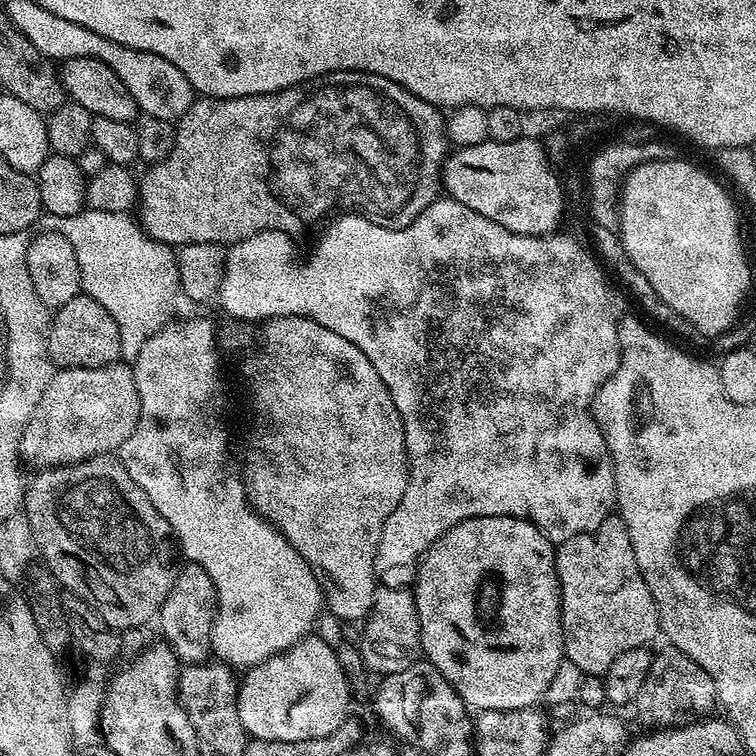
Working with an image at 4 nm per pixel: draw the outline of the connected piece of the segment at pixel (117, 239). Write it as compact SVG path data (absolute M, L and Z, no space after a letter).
M88 208L73 216L55 217L54 228L60 232L62 238L66 238L66 242L70 242L74 258L78 258L83 295L98 302L98 306L102 306L102 310L106 310L106 314L114 318L120 335L121 357L128 362L135 361L138 350L142 350L142 346L146 346L153 334L173 319L176 296L178 300L181 295L173 245L151 240L127 212L102 212Z

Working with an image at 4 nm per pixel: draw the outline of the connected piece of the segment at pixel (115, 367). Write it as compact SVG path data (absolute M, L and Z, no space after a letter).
M117 362L107 364L101 368L62 368L53 371L50 382L34 410L34 414L28 419L28 425L24 427L24 433L20 439L20 458L25 465L33 464L33 469L43 470L45 468L61 468L64 464L77 464L83 460L91 460L93 456L108 456L115 453L130 438L130 434L136 428L136 423L140 417L140 403L138 402L138 392L134 386L134 374L127 363Z

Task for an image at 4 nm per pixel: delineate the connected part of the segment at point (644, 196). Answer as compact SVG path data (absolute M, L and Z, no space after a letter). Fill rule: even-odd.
M683 158L646 161L631 169L623 179L618 199L618 235L624 245L625 254L646 276L657 291L658 298L670 306L689 326L700 331L701 337L728 325L736 313L736 302L743 298L744 280L742 274L746 263L739 258L739 246L732 236L730 214L726 212L724 196L712 179L696 176L687 168Z

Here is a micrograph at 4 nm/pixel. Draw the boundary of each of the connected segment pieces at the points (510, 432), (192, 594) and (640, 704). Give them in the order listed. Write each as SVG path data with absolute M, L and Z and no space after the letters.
M437 198L429 204L410 226L405 228L383 228L378 226L372 220L367 220L364 216L354 216L351 214L340 214L331 221L332 225L320 236L320 241L316 244L316 249L309 254L305 260L299 260L296 257L296 248L292 245L293 237L287 232L256 232L250 238L239 240L236 244L227 249L224 257L224 273L220 283L218 293L218 304L228 304L228 312L236 312L236 316L276 316L276 312L304 312L304 316L316 316L320 324L328 324L328 328L336 328L336 332L348 336L348 340L356 340L368 356L372 356L372 361L376 363L376 368L380 368L380 376L388 380L392 387L392 396L396 396L396 404L400 404L400 412L404 412L404 420L408 420L408 452L412 452L412 488L408 488L408 496L404 496L404 504L396 508L396 513L392 519L386 521L384 532L380 536L380 541L376 546L376 578L385 588L408 588L416 579L416 572L420 569L421 557L428 551L428 548L437 540L437 538L446 531L447 528L454 527L458 522L468 520L469 518L478 518L479 516L513 516L519 520L528 520L547 540L554 546L565 544L569 538L578 535L579 532L590 532L592 529L605 523L608 516L613 515L616 508L616 483L614 482L614 472L612 470L612 460L608 456L608 447L604 441L604 434L599 426L596 425L596 419L592 416L592 401L596 398L596 389L604 381L609 380L614 374L618 363L618 320L612 317L612 308L608 305L608 284L604 281L601 265L594 259L593 253L583 248L572 236L560 236L561 234L549 234L546 236L523 236L514 234L494 222L490 218L482 218L482 214L474 214L466 206L462 206L457 200L451 198Z
M191 562L185 563L177 571L174 586L170 586L170 594L166 594L166 602L162 602L158 613L158 625L163 643L176 655L181 665L203 664L212 652L212 627L216 617L216 591L214 582L210 582L210 574L202 570L202 566Z
M664 646L664 649L653 655L652 665L646 674L646 682L642 682L642 690L638 690L634 701L636 716L648 730L679 728L703 717L717 703L714 682L698 662L694 662L677 648Z

